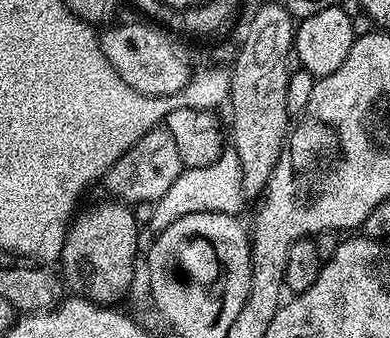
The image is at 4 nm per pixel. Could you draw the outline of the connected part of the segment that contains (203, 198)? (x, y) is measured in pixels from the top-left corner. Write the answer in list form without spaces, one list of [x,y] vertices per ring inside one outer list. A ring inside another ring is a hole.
[[[227,148],[219,155],[216,163],[207,167],[187,168],[183,171],[165,194],[155,201],[153,218],[150,219],[149,226],[154,233],[158,234],[186,214],[213,212],[236,215],[242,202],[245,202],[245,197],[241,186],[240,160],[234,149]]]

